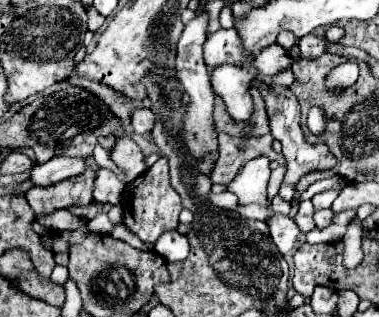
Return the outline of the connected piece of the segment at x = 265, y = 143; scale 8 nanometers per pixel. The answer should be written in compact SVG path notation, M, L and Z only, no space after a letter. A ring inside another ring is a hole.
M222 132L218 138L218 152L220 152L220 158L212 172L214 184L228 184L236 176L240 166L244 166L248 160L262 156L262 154L266 154L270 160L284 162L284 158L272 150L270 134L236 138L236 136L228 136Z

